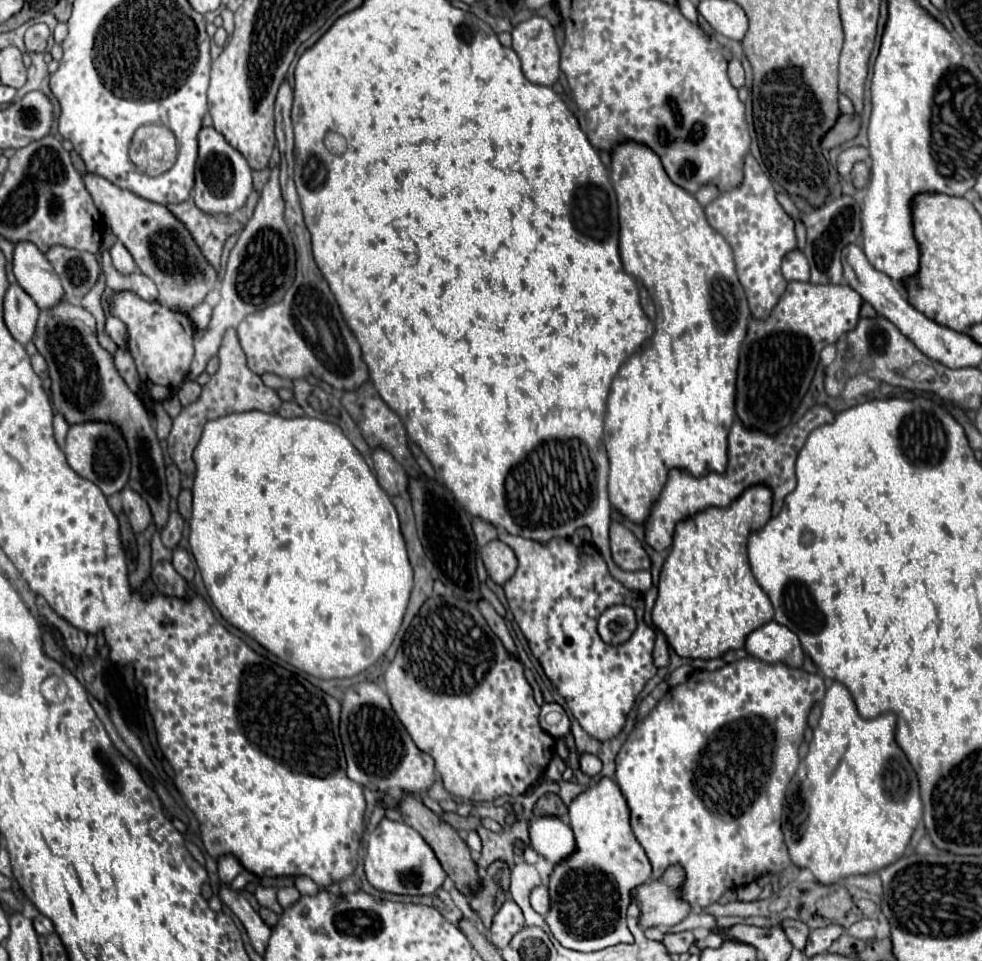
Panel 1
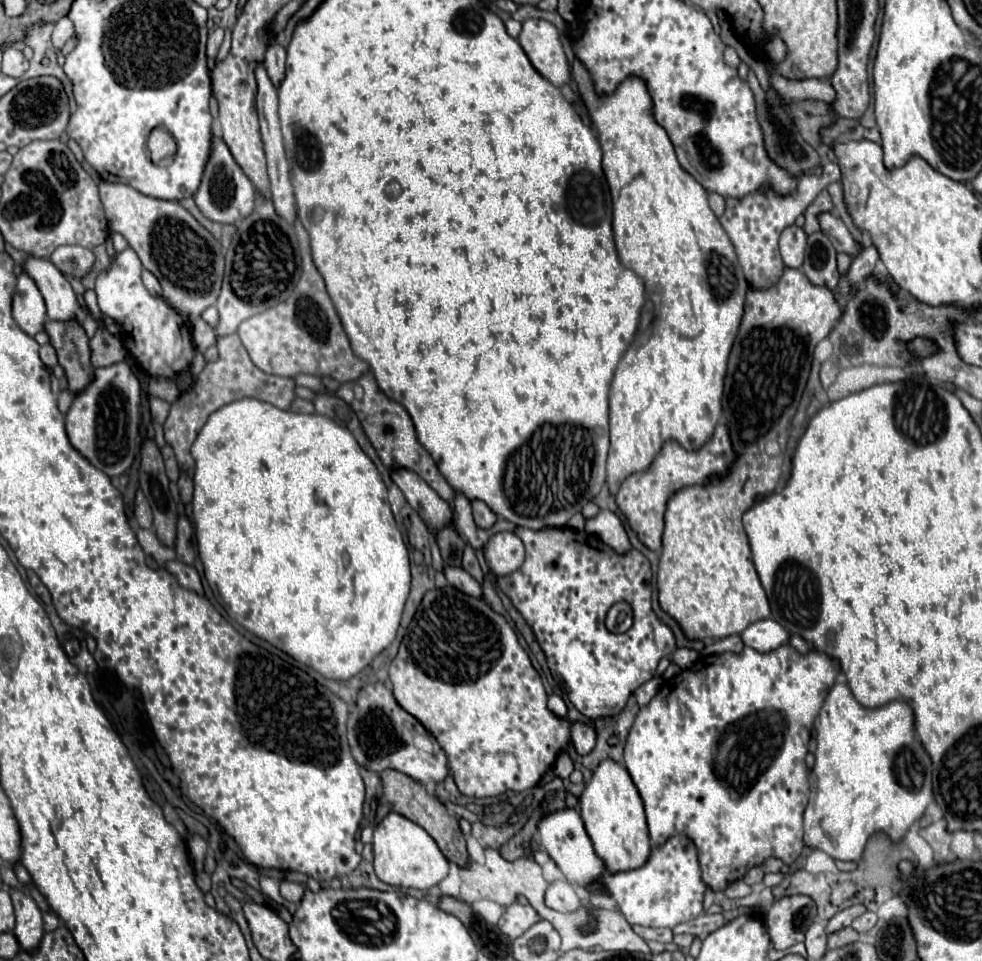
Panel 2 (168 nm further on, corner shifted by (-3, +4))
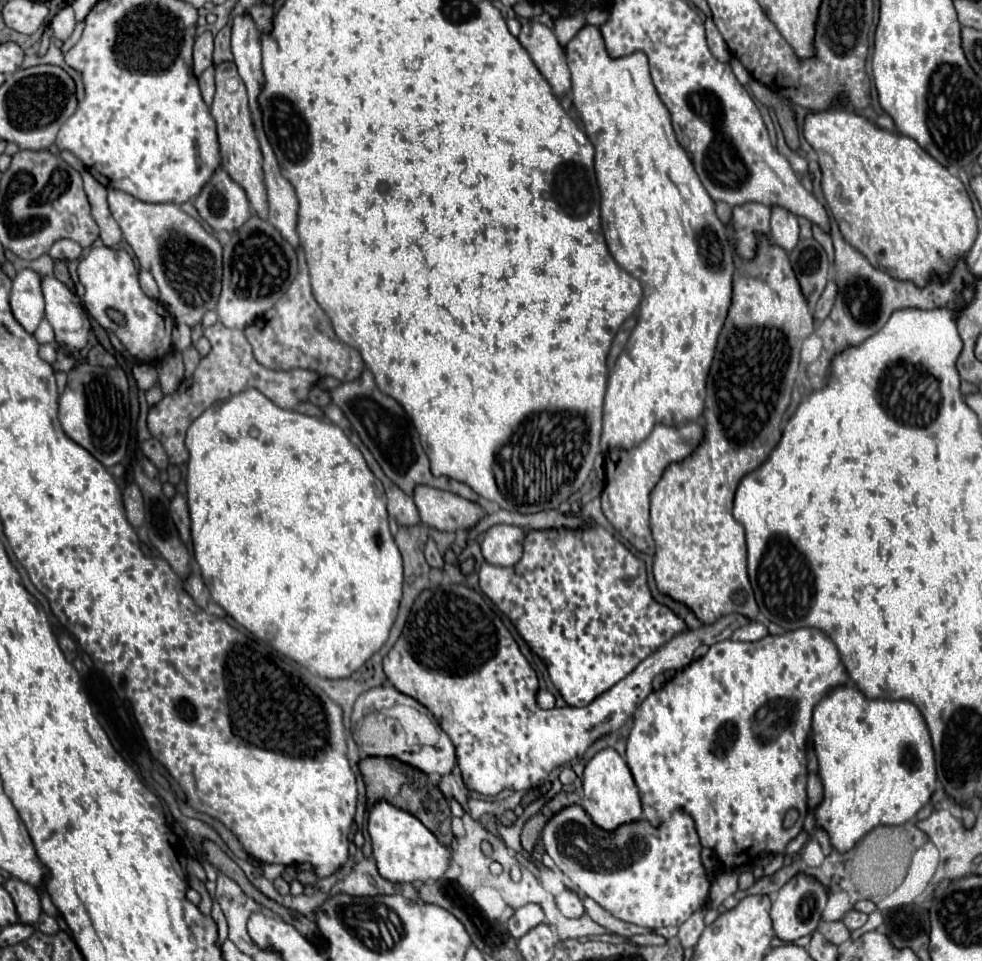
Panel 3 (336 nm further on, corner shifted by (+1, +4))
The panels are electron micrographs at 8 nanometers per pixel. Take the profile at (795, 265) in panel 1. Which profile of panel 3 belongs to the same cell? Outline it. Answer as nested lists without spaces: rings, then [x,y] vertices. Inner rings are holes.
[[[772,207],[772,219],[770,219],[770,231],[772,239],[778,247],[782,247],[786,253],[790,253],[800,239],[800,227],[796,215],[788,213],[786,209]]]

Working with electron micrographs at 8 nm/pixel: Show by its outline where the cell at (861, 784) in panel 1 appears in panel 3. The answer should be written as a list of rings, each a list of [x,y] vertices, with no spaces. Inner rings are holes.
[[[840,685],[816,705],[812,718],[812,740],[824,799],[806,815],[804,831],[812,835],[816,829],[824,829],[832,847],[840,853],[850,851],[878,825],[908,823],[924,805],[928,805],[936,791],[936,765],[930,733],[922,713],[910,701],[866,699],[862,691],[852,685]]]

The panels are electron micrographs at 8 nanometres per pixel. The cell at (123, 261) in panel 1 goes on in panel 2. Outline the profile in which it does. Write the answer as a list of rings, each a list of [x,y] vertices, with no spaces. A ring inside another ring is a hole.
[[[126,247],[110,261],[108,269],[96,277],[94,291],[98,295],[98,307],[106,317],[112,317],[118,323],[124,347],[134,355],[144,371],[156,377],[174,379],[178,373],[188,369],[196,353],[192,345],[190,325],[186,327],[186,321],[162,297],[152,297],[146,291],[140,273],[142,263],[138,255]]]

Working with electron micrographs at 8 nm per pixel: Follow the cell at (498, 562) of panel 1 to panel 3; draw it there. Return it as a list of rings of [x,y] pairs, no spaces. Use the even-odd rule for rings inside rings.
[[[494,525],[482,541],[482,555],[490,565],[512,567],[524,551],[524,533],[516,525]]]

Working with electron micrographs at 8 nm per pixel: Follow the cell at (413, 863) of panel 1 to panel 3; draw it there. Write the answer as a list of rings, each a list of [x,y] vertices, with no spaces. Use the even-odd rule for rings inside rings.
[[[378,801],[368,817],[368,833],[378,873],[392,883],[426,883],[440,879],[448,865],[450,853],[440,841],[410,813],[396,809],[388,801]]]

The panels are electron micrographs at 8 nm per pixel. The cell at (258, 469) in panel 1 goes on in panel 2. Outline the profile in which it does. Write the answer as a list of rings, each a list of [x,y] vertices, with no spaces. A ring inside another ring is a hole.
[[[244,397],[240,401],[232,401],[220,407],[208,417],[206,425],[200,429],[192,445],[192,457],[196,461],[192,520],[198,556],[204,565],[204,577],[208,585],[212,587],[214,595],[218,597],[230,619],[234,619],[254,635],[262,637],[270,645],[282,649],[296,661],[312,667],[326,679],[350,679],[360,673],[396,637],[402,609],[410,591],[410,559],[402,533],[398,531],[388,505],[388,489],[376,465],[360,449],[352,433],[324,415],[284,411],[254,397]]]

